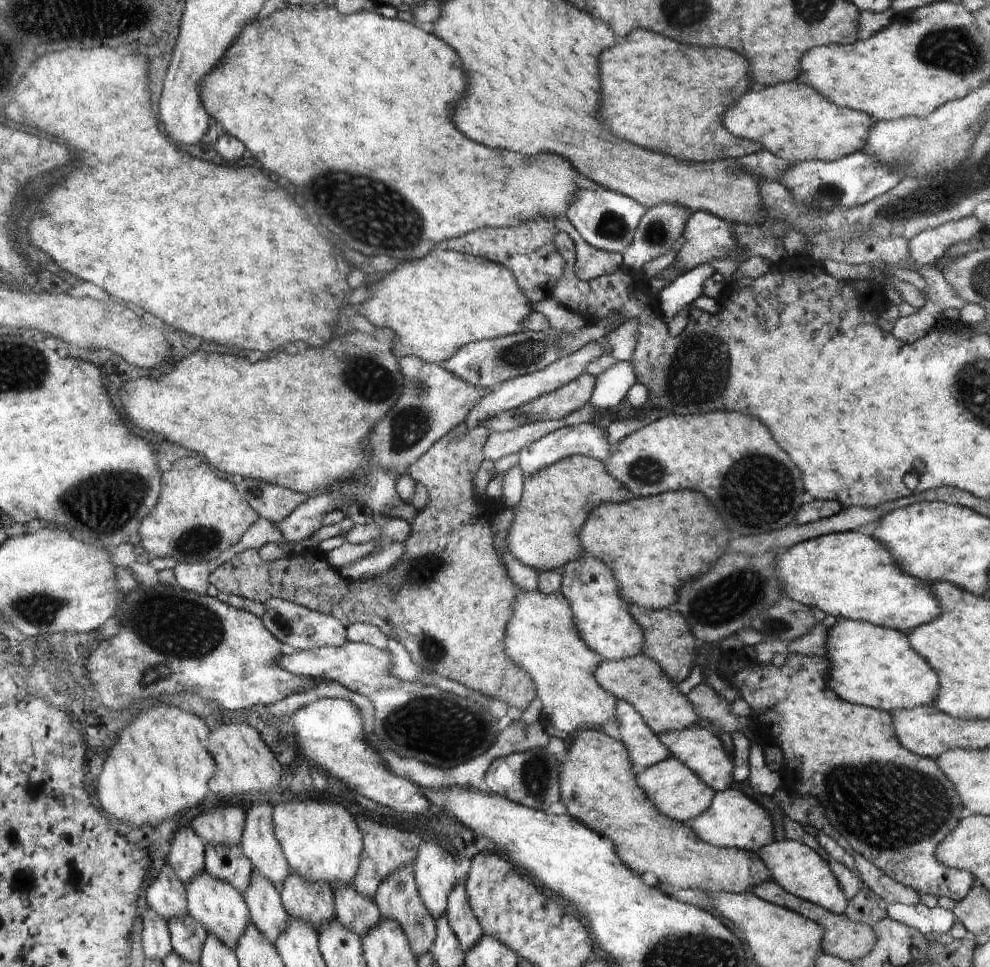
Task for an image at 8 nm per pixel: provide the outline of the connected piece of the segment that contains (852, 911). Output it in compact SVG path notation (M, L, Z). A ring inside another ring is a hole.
M865 886L860 894L849 900L844 914L850 920L874 926L887 916L887 904L878 893Z

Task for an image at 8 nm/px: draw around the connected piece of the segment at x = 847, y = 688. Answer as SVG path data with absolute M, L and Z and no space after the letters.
M838 618L827 637L826 658L831 662L831 672L828 674L827 685L842 699L855 705L864 705L889 713L913 709L914 707L931 706L939 696L941 684L938 672L929 662L916 652L911 645L908 634L873 625L872 623L854 619Z

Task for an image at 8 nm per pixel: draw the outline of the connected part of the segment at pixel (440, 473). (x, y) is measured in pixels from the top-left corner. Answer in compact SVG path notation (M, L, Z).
M478 425L474 427L468 434L460 435L456 429L449 432L448 435L444 435L439 441L433 444L420 459L413 462L412 466L408 468L408 473L412 478L418 483L422 484L424 488L429 492L429 503L419 511L415 521L411 524L410 536L405 540L405 551L401 558L401 561L385 575L380 577L374 577L371 579L364 580L352 580L342 576L337 569L329 563L329 560L324 554L314 551L306 550L303 554L290 555L289 557L283 557L275 561L259 560L256 549L246 549L242 554L239 554L234 560L226 563L223 567L220 567L211 576L211 583L214 585L214 590L222 596L227 596L230 594L240 595L250 600L265 603L270 599L284 599L287 601L295 602L296 604L305 606L307 609L318 611L335 619L338 619L344 626L351 625L357 622L370 623L378 625L378 628L385 632L387 638L393 638L403 644L410 653L411 659L416 662L416 664L422 664L426 667L426 670L435 670L436 673L442 675L443 677L449 678L450 680L459 682L468 688L474 689L475 691L481 692L482 694L487 694L488 696L499 698L509 704L510 707L519 708L523 711L537 696L537 688L535 687L535 682L533 678L529 675L529 672L520 665L517 665L511 656L506 652L505 648L505 636L507 634L507 625L511 620L511 617L515 611L515 605L517 604L517 599L521 596L520 587L509 577L507 568L503 566L503 560L500 555L496 552L493 545L493 528L491 527L491 520L496 514L496 510L504 508L505 505L500 500L494 500L491 496L485 493L481 495L477 493L474 489L474 477L480 462L484 460L483 448L492 434L489 428L484 425Z

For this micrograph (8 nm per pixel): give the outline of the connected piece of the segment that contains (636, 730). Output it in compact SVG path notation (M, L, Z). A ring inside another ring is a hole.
M626 701L618 702L617 720L622 742L627 746L636 771L654 767L671 756L671 750L659 739L645 718Z

